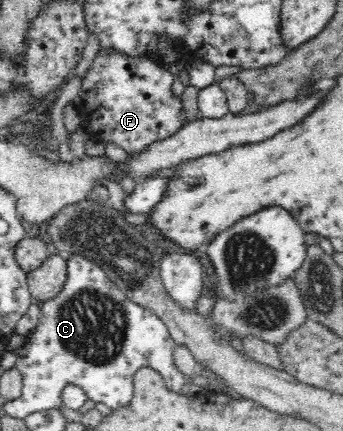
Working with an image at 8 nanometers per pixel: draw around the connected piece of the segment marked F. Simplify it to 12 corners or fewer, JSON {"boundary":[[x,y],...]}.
{"boundary":[[100,50],[77,105],[126,153],[187,123],[175,78]]}

